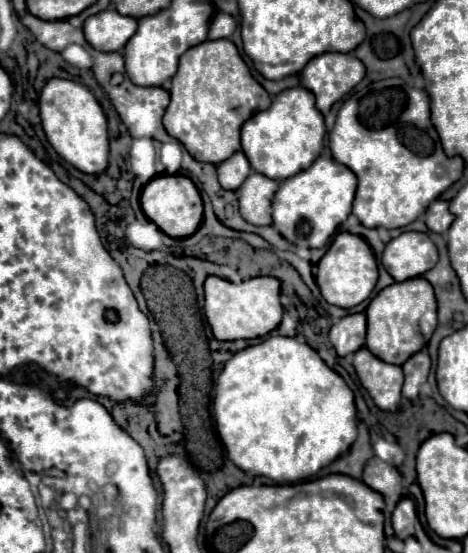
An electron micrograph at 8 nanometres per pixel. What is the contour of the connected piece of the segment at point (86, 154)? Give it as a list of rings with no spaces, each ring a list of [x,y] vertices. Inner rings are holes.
[[[50,79],[40,95],[40,119],[54,151],[78,171],[94,175],[108,167],[106,117],[94,95],[84,85],[68,79]]]

